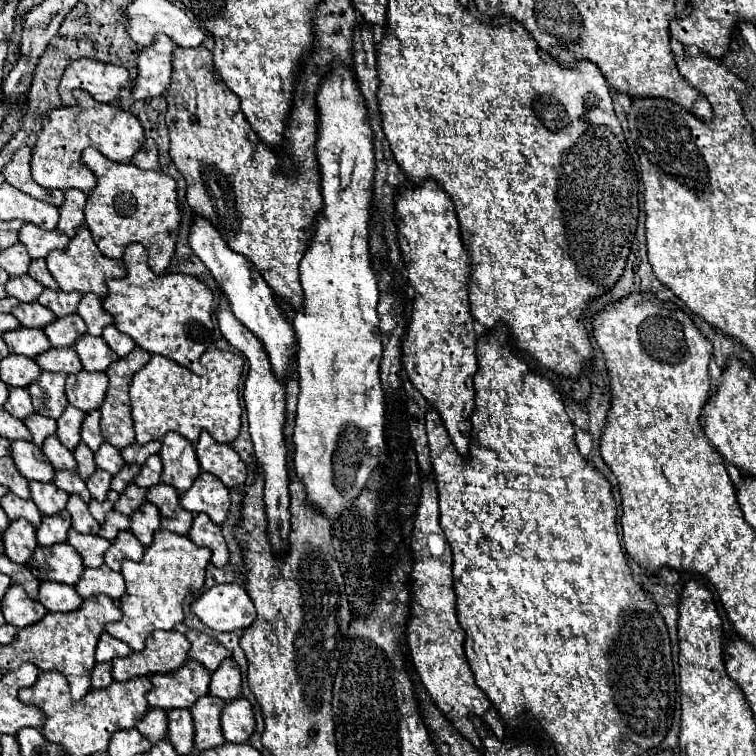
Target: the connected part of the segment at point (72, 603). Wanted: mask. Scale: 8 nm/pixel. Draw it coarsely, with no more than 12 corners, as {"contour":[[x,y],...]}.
{"contour":[[40,583],[38,601],[48,611],[74,611],[82,597],[74,587]]}

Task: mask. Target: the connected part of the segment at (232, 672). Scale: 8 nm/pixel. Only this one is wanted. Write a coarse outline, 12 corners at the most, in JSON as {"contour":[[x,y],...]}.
{"contour":[[228,657],[212,673],[208,693],[240,697],[240,669]]}

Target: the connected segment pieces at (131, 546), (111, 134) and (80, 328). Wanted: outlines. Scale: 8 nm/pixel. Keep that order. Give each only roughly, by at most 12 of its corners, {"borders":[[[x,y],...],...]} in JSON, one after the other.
{"borders":[[[120,531],[104,553],[104,563],[120,571],[124,557],[140,561],[142,543],[130,531]],[[76,89],[74,107],[44,117],[34,181],[88,193],[80,163],[94,147],[130,163],[144,143],[132,113]],[[76,313],[44,327],[52,347],[72,347],[86,333]]]}

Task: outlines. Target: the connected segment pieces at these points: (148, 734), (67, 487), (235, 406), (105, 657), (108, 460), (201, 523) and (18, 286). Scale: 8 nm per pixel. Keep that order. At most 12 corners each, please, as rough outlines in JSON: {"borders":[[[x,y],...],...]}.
{"borders":[[[148,707],[136,729],[154,745],[166,739],[166,713]],[[56,471],[54,483],[66,493],[80,495],[86,503],[86,483],[76,471]],[[206,349],[198,371],[162,355],[128,395],[138,445],[168,431],[238,437],[244,359]],[[100,635],[96,661],[110,661],[132,653],[124,641]],[[106,441],[94,453],[100,469],[116,475],[124,467],[120,451]],[[208,515],[194,517],[188,537],[202,547],[212,549],[212,563],[228,563],[228,547],[220,525]],[[30,275],[10,277],[6,293],[22,303],[38,299],[44,285]]]}

